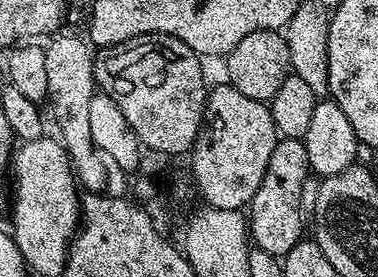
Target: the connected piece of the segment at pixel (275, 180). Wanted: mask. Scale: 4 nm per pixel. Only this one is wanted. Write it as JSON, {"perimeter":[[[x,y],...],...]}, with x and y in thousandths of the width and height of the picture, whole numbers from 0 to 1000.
{"perimeter":[[[738,502],[720,542],[720,570],[709,570],[709,614],[698,614],[688,686],[677,686],[656,740],[656,848],[669,892],[709,903],[709,917],[743,931],[802,863],[799,690],[820,617],[802,509]]]}

